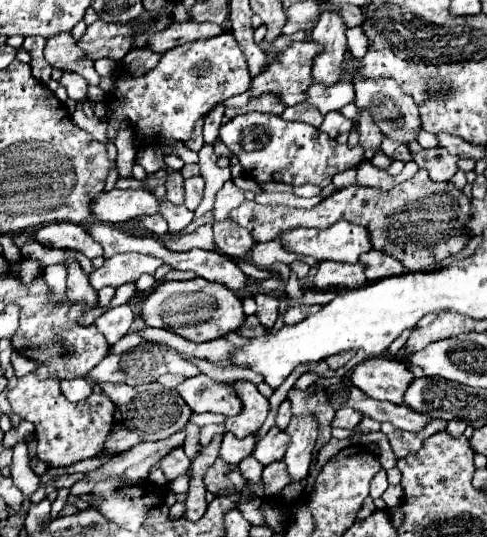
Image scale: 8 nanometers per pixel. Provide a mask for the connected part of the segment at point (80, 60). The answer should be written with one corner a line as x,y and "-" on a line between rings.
71,31
53,35
47,39
45,59
51,63
51,67
79,73
81,77
87,79
89,85
99,85
99,75
93,69
93,63
83,57
81,49
75,49
75,39

